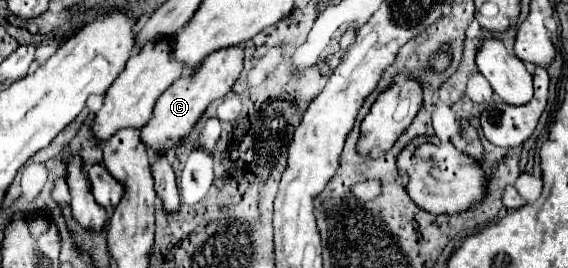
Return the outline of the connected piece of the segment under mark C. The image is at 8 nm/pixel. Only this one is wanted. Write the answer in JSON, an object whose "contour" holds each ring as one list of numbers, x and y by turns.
{"contour":[[235,46,235,48,217,50,205,58,205,62,195,70,195,74,179,78,159,96,153,110,153,118,141,128,141,142,151,154,151,160,159,156,167,156,167,158,175,156,175,150,191,134,199,118,205,114,207,106,213,100,223,98,231,90,231,86,241,74,241,68,243,68,243,48]]}

